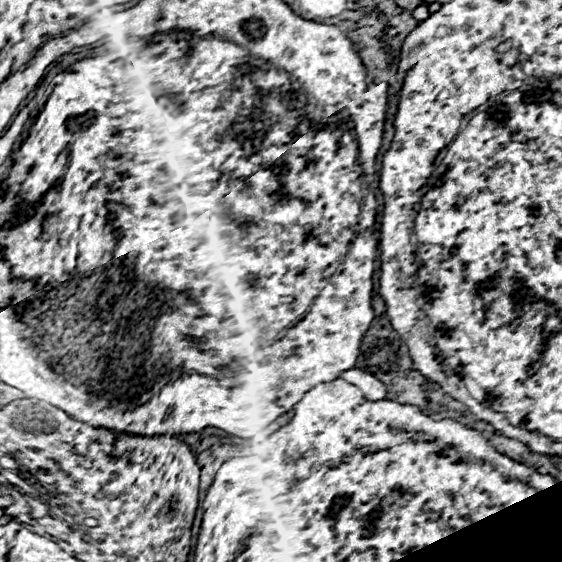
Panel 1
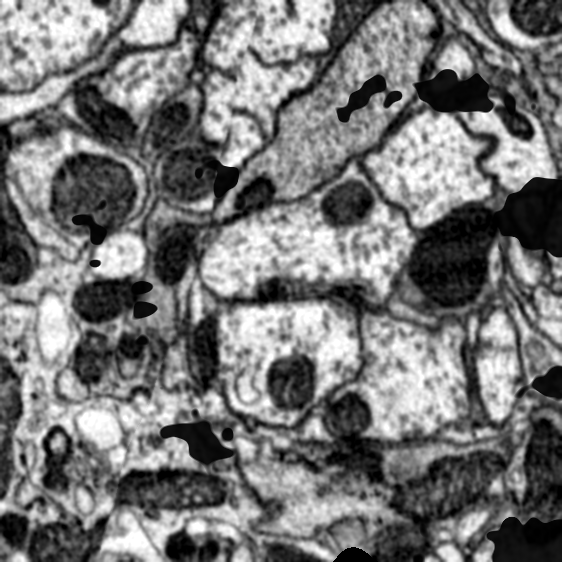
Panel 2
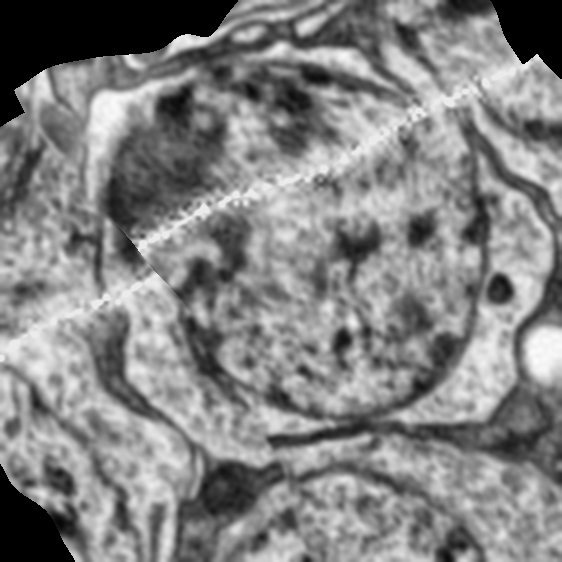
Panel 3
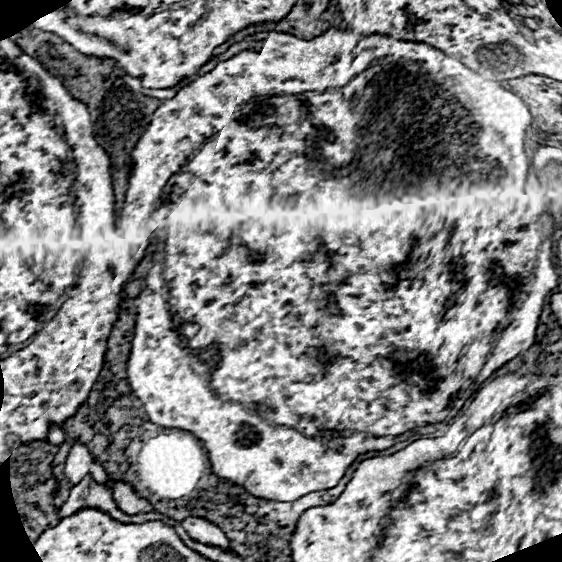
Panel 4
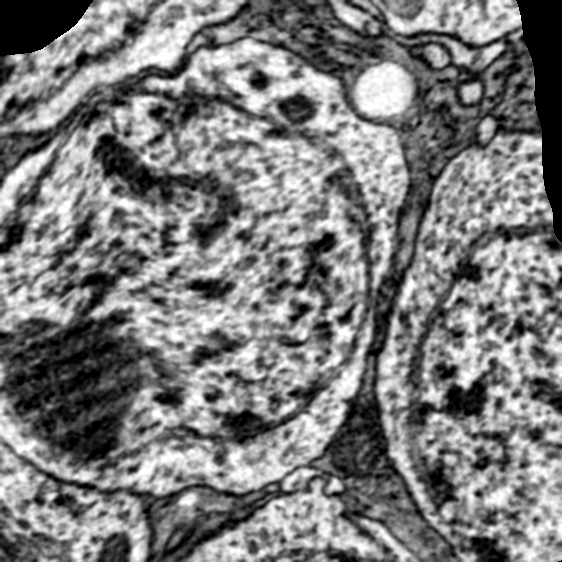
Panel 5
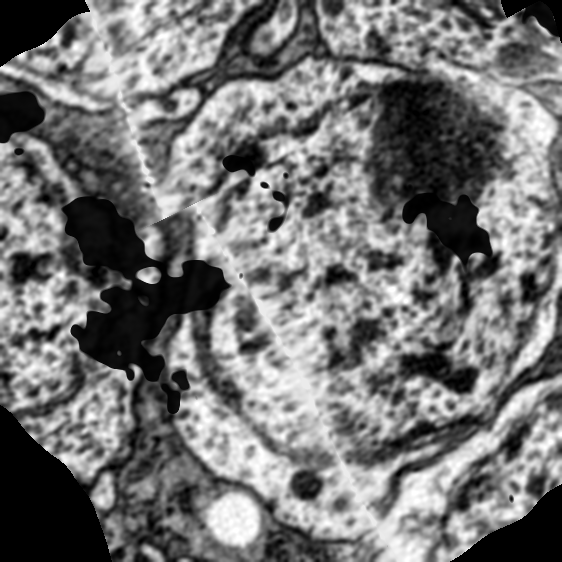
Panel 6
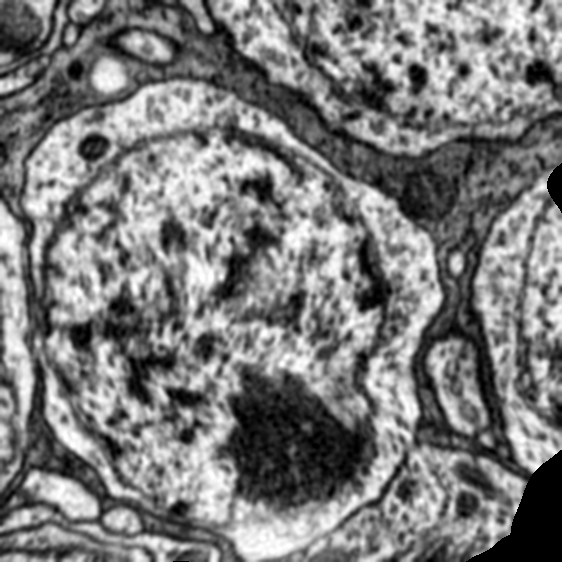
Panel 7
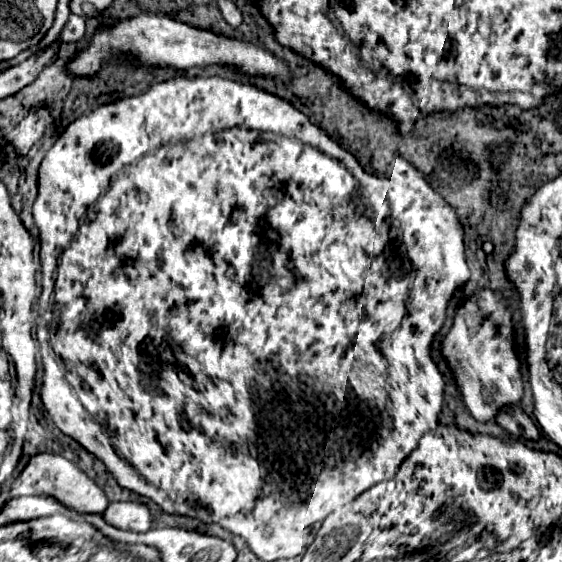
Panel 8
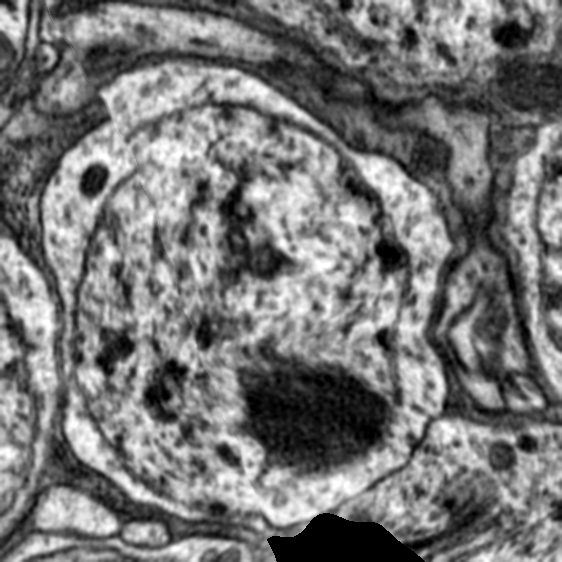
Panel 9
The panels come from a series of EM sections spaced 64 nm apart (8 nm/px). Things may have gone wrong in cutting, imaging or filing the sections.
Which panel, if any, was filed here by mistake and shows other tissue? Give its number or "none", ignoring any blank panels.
2

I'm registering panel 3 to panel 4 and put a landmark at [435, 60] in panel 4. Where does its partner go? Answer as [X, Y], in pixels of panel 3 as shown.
[91, 185]

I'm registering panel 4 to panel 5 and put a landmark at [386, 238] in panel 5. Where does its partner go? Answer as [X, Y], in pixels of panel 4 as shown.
[144, 303]

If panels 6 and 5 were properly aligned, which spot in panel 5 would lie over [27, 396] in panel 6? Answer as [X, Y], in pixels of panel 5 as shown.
[523, 256]

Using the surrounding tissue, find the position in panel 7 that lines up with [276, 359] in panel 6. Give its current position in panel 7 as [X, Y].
[213, 181]

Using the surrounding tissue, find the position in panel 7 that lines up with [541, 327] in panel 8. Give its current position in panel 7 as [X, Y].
[511, 349]

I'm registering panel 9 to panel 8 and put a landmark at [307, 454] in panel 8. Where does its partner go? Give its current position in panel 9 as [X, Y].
[315, 426]

